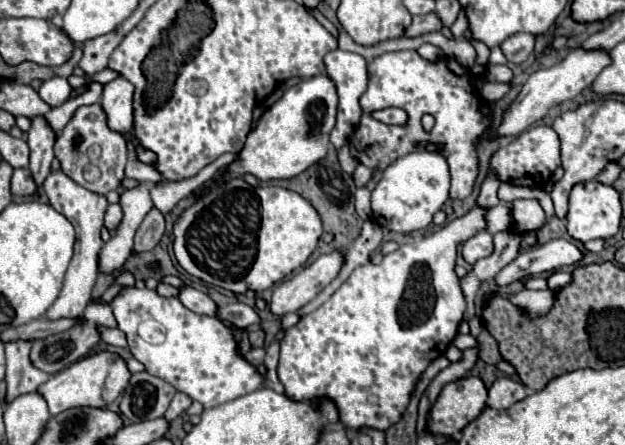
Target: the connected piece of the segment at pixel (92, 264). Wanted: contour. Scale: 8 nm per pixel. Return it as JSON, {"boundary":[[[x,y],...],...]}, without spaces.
{"boundary":[[[51,171],[47,175],[47,181],[43,183],[43,189],[49,197],[49,203],[53,205],[55,211],[63,213],[71,225],[75,227],[77,233],[77,241],[75,241],[75,249],[73,249],[73,259],[69,263],[67,275],[65,275],[65,283],[63,289],[59,293],[59,297],[55,299],[55,303],[47,309],[47,317],[49,319],[61,319],[61,317],[79,317],[85,307],[91,301],[91,289],[95,285],[95,279],[99,275],[99,267],[97,267],[97,255],[103,247],[103,239],[101,239],[101,229],[105,223],[105,211],[109,207],[107,199],[99,193],[91,193],[89,189],[83,189],[81,185],[75,185],[75,181],[71,181],[71,177],[67,177],[63,171]]]}

